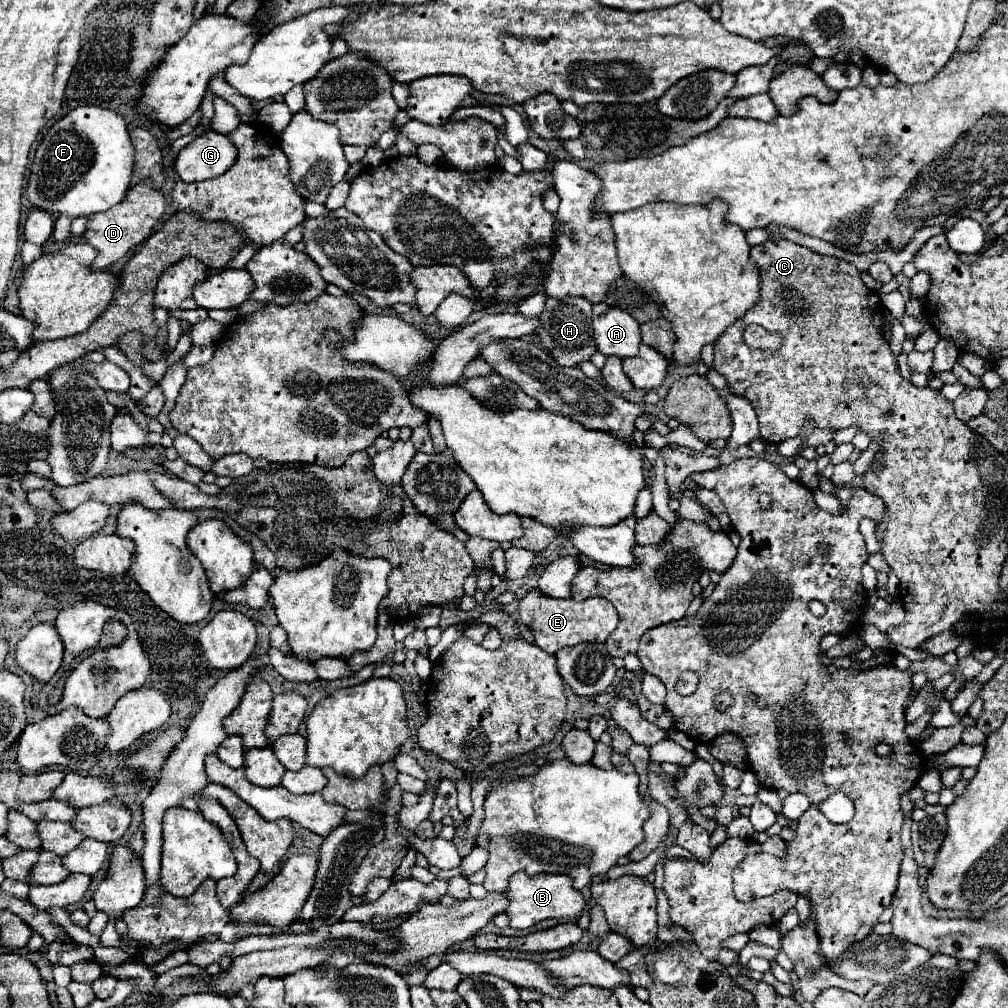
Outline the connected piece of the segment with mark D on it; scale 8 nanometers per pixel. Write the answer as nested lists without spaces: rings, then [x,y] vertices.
[[[144,180],[144,182],[138,182],[136,186],[132,186],[126,192],[126,198],[118,206],[106,210],[102,214],[90,216],[86,232],[82,234],[84,240],[98,250],[98,256],[94,258],[90,268],[92,270],[108,268],[114,262],[118,262],[122,256],[132,252],[134,246],[144,244],[148,240],[148,236],[154,232],[152,228],[156,226],[156,222],[160,220],[164,210],[166,210],[166,198],[150,186],[150,180]]]

